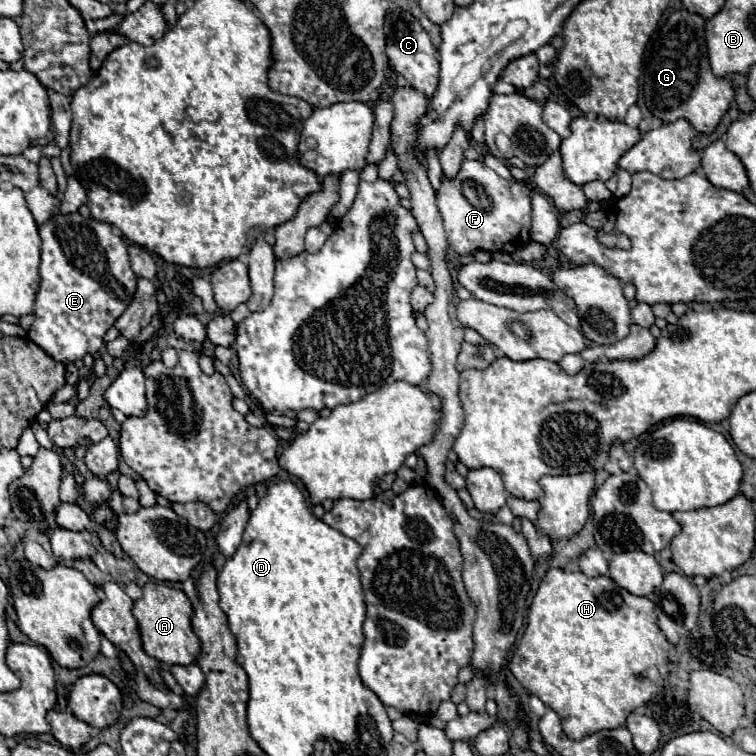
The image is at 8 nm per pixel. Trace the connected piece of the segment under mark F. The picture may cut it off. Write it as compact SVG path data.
M463 160L463 168L459 170L459 176L455 180L443 178L443 184L437 192L437 204L439 204L439 212L443 216L449 246L461 256L467 256L469 252L475 252L479 248L483 248L487 252L495 252L495 250L515 252L515 248L521 248L529 240L529 228L531 228L529 194L531 194L531 190L523 182L509 182L509 180L501 178L497 172L487 168L481 160Z

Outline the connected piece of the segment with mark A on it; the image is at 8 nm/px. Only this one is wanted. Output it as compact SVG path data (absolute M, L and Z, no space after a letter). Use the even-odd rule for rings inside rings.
M147 582L143 586L143 598L133 604L133 616L139 622L143 650L163 664L195 664L201 654L201 642L191 630L193 608L189 598L181 590L173 590L165 584Z

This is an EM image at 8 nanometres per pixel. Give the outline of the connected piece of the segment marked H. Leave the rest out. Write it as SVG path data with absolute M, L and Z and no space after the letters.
M549 568L545 578L541 580L539 584L539 590L531 602L531 608L529 608L529 624L527 624L527 630L509 662L509 670L513 672L513 676L523 684L523 688L529 692L529 694L535 694L537 698L543 700L545 706L549 706L551 710L559 712L559 718L561 718L561 724L563 724L563 732L571 738L571 740L581 740L589 734L595 734L599 730L613 730L613 728L619 728L625 724L625 718L639 706L645 706L649 700L653 700L661 688L663 688L663 682L669 674L669 650L671 650L671 642L665 638L665 634L661 632L661 628L657 626L657 614L655 614L655 604L649 600L649 598L641 598L641 596L633 596L631 592L619 588L613 584L611 578L607 576L599 576L595 580L583 576L581 572L565 572L565 570L559 570L559 568Z

